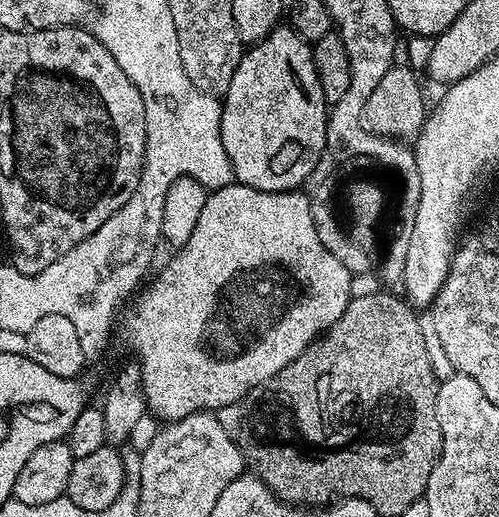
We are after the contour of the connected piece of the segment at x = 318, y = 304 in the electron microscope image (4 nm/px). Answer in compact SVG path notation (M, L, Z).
M232 184L222 186L220 190L210 191L205 200L205 208L201 208L201 217L197 219L197 228L193 228L193 236L189 236L187 243L178 247L174 253L175 258L169 259L164 264L163 271L155 279L152 277L126 303L121 314L121 330L123 326L123 334L127 337L132 352L139 357L137 365L143 378L143 399L147 402L148 411L163 418L162 420L174 420L204 412L219 412L222 406L231 406L234 402L235 405L242 403L247 393L257 388L257 384L277 376L277 372L281 372L285 364L301 356L301 352L309 343L314 342L324 330L337 324L337 320L341 320L341 312L345 312L353 297L353 289L351 290L353 276L349 268L341 264L339 255L325 248L325 244L321 244L321 236L317 232L311 211L311 198L299 190L265 192L257 188Z

